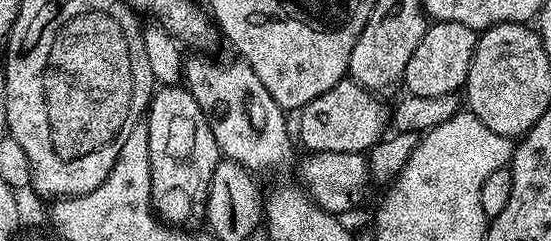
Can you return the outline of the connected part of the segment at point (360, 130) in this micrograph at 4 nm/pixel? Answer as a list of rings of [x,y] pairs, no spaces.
[[[344,79],[336,83],[332,91],[316,95],[316,99],[312,99],[312,103],[305,105],[297,114],[297,140],[299,137],[310,153],[365,154],[383,139],[387,132],[385,129],[388,129],[388,109],[378,101],[381,100],[362,85],[357,85],[352,79]]]

